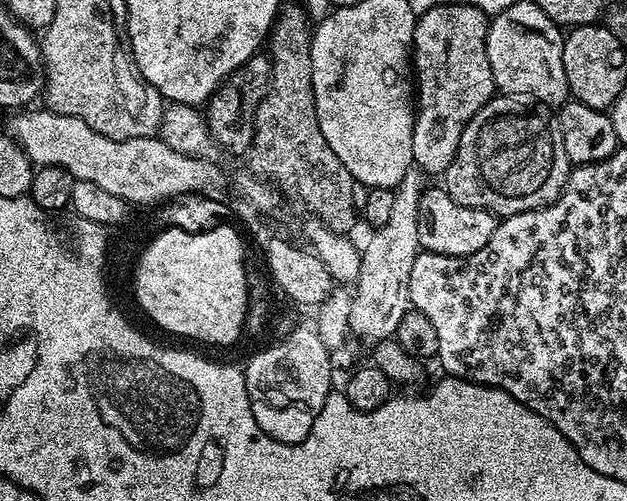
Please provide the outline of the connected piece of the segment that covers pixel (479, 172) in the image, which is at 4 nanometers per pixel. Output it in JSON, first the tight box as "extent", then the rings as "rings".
{"extent":[441,94,573,217],"rings":[[[496,94],[465,125],[457,153],[441,176],[441,186],[457,205],[489,211],[496,217],[506,217],[547,207],[565,189],[573,164],[565,153],[559,120],[552,108],[532,105],[519,97]]]}

